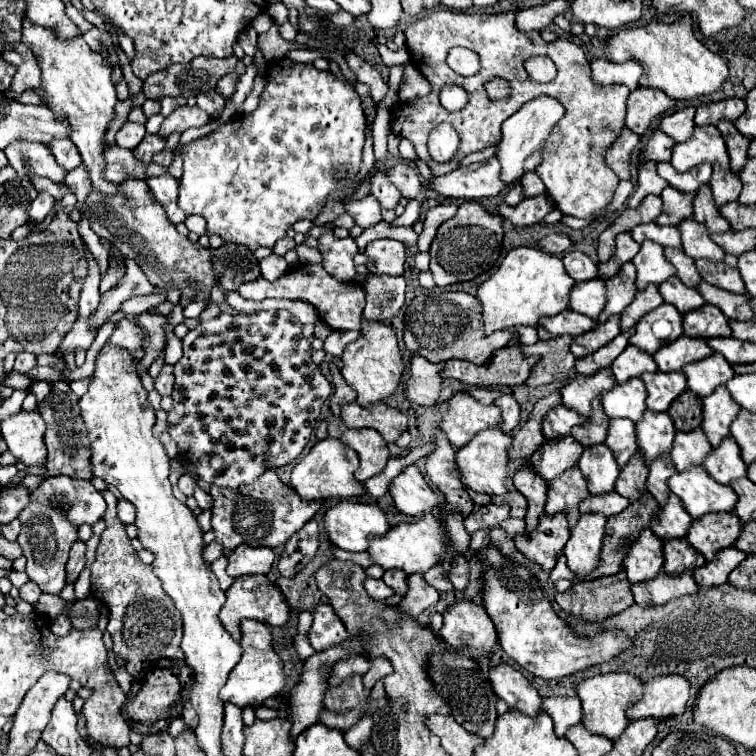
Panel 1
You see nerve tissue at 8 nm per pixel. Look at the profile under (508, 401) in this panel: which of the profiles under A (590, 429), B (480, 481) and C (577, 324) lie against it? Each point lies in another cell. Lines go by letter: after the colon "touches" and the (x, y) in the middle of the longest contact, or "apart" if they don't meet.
A: apart
B: touches (504, 431)
C: apart

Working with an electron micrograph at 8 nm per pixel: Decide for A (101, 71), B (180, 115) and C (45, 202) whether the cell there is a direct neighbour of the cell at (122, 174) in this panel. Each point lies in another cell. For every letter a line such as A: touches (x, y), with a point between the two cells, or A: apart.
A: touches (105, 169)
B: apart
C: apart

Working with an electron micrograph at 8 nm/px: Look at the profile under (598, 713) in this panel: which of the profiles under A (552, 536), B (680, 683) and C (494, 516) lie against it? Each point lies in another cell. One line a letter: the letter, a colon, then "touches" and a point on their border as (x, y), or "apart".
A: apart
B: touches (636, 702)
C: apart

